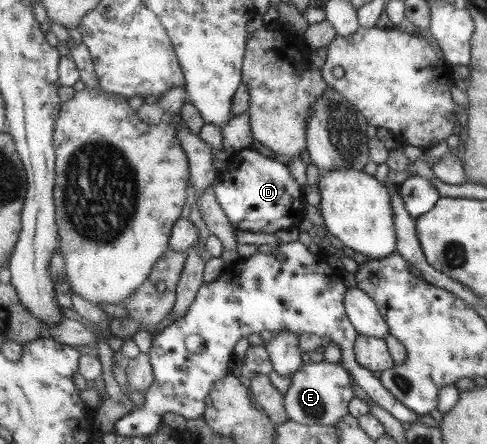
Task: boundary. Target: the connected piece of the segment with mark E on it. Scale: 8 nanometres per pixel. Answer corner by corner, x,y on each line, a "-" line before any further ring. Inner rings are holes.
321,362
302,363
298,371
291,377
284,397
284,405
288,419
302,425
334,426
349,414
349,403
354,399
352,377
341,363

